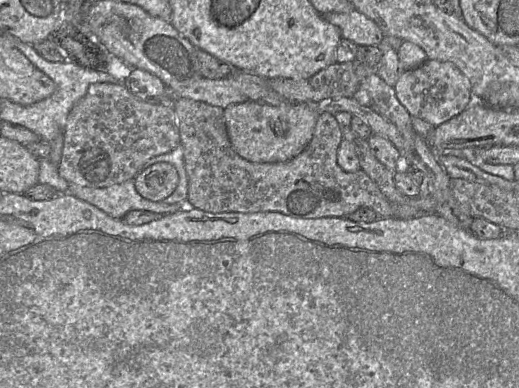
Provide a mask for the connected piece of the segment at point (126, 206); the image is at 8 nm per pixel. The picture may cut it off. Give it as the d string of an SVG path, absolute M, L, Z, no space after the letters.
M127 180L105 188L69 185L68 189L71 195L90 203L116 219L123 219L133 210L168 214L187 207L186 203L163 204L145 199L137 192L134 180Z

